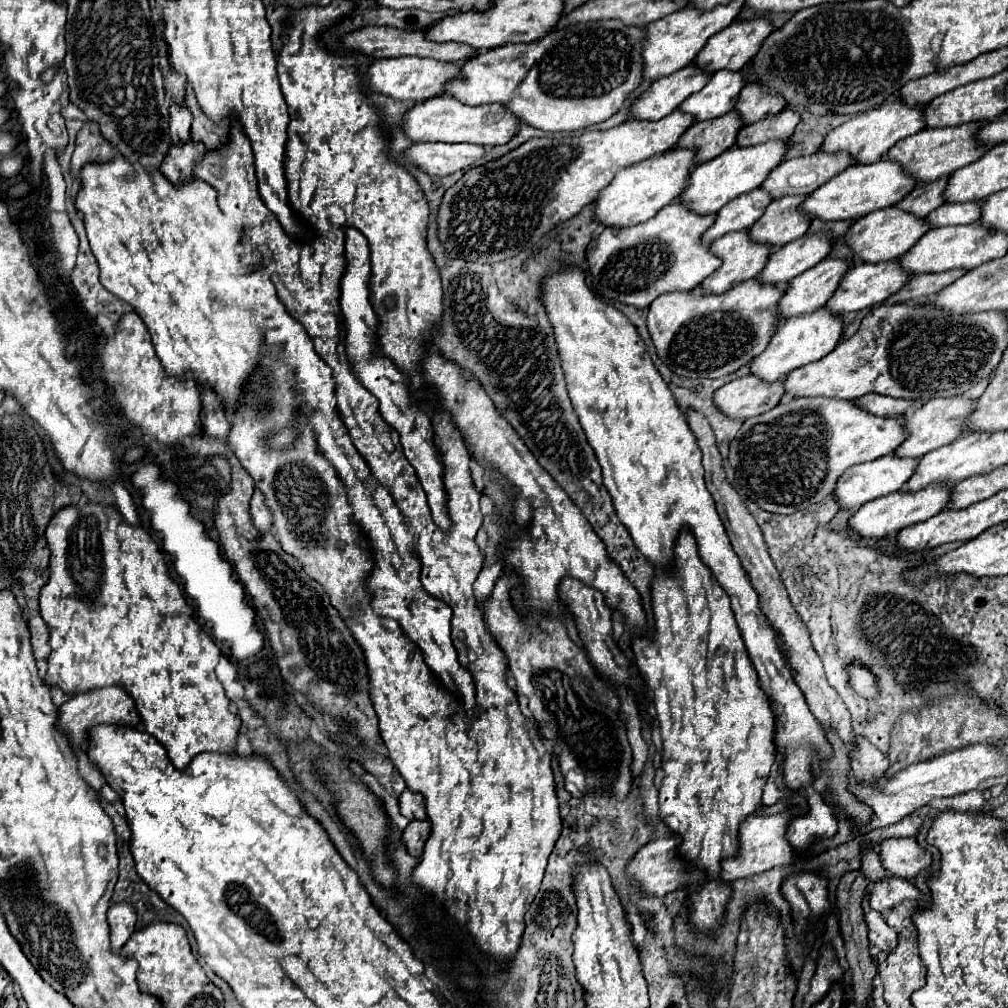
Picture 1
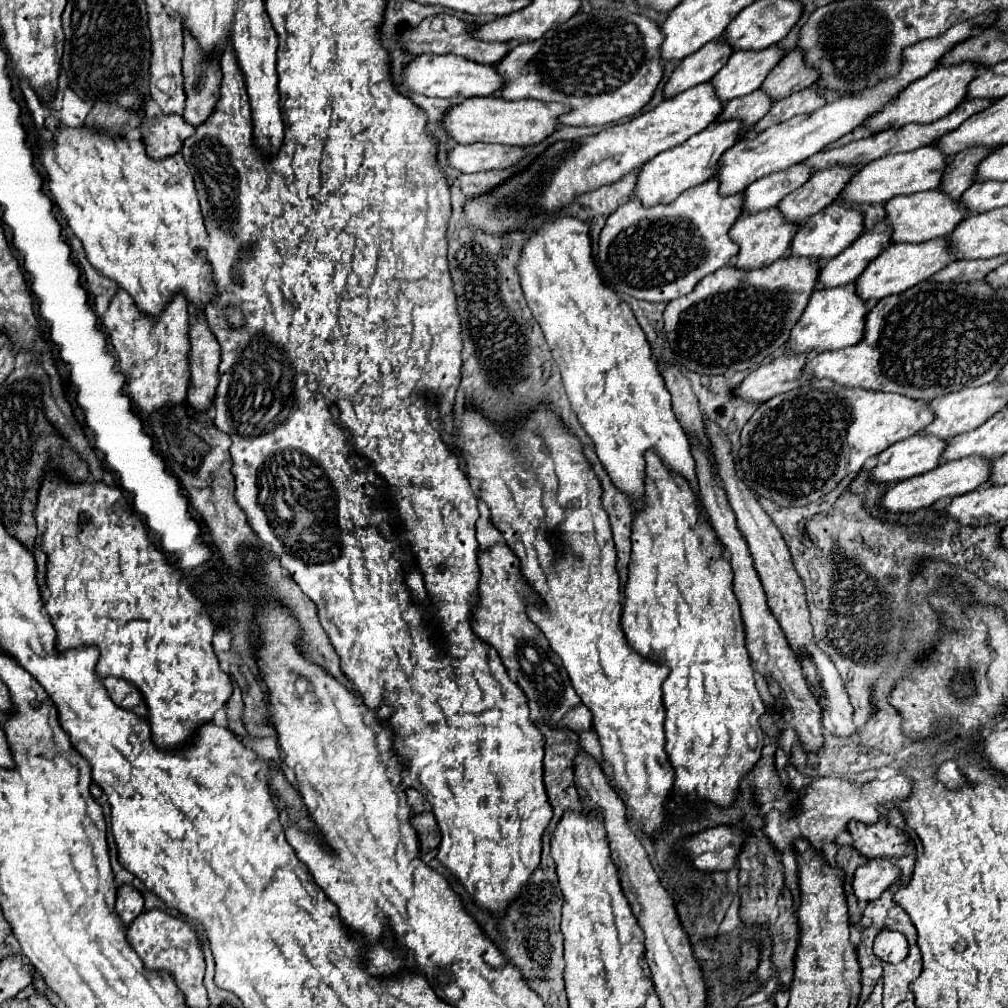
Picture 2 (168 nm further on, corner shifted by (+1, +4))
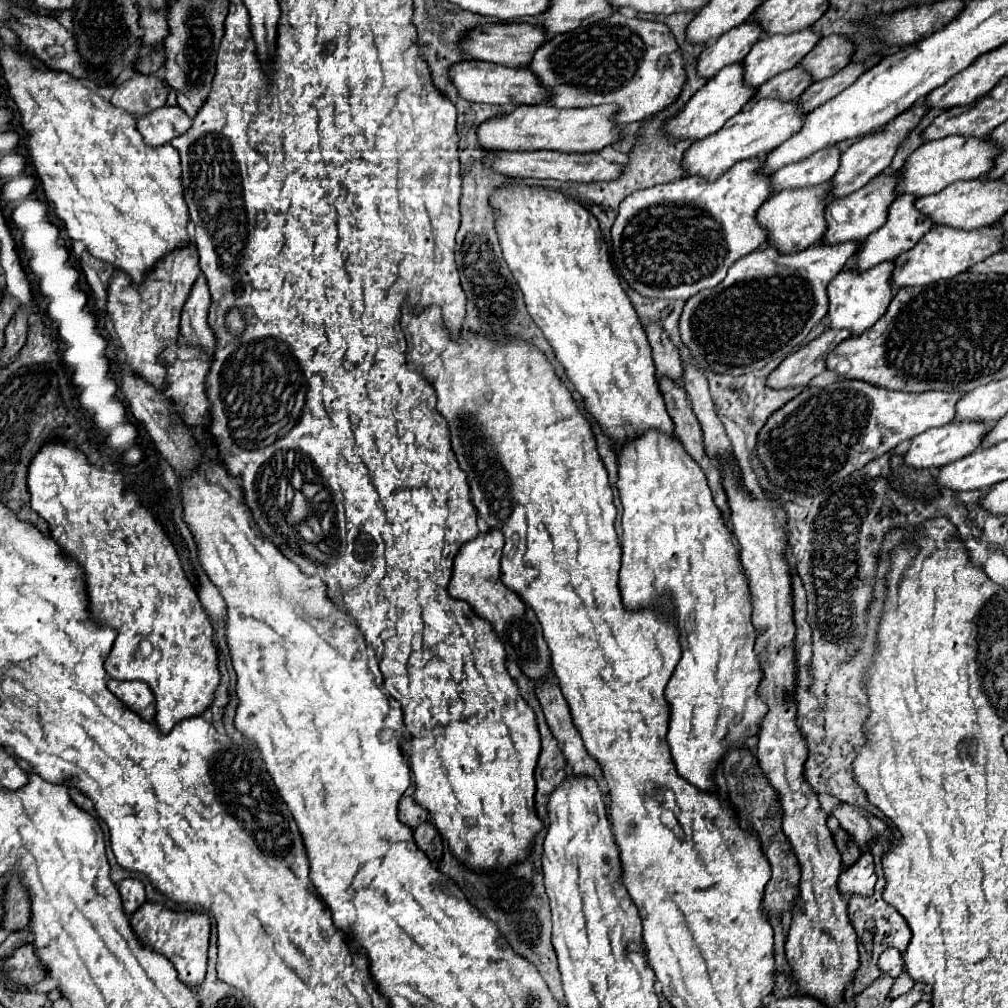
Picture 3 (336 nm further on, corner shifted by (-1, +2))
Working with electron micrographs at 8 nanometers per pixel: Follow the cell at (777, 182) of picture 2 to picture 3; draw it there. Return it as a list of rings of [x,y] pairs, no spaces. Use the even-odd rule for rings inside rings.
[[[827,146],[819,152],[815,152],[811,158],[805,158],[797,164],[789,164],[781,170],[777,170],[769,182],[771,182],[771,194],[777,194],[781,190],[795,190],[795,188],[809,188],[821,182],[827,182],[839,168],[839,148]]]

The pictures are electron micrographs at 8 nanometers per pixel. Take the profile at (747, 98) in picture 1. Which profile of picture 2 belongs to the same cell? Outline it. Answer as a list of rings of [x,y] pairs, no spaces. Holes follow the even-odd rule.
[[[795,48],[773,68],[773,72],[763,82],[763,90],[771,92],[773,100],[781,100],[791,92],[809,88],[811,84],[817,82],[817,78],[819,72],[813,66],[807,66],[803,50]]]

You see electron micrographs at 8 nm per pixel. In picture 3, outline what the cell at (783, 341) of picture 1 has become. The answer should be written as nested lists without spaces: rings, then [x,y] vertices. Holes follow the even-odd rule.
[[[881,262],[873,266],[873,270],[855,274],[849,270],[839,272],[827,286],[829,310],[827,310],[827,330],[849,330],[851,336],[865,334],[887,310],[893,290],[889,286],[889,276],[893,270],[893,262]]]

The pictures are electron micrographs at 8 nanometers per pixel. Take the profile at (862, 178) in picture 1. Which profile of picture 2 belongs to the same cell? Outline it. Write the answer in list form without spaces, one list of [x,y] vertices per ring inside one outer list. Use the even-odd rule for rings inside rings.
[[[921,146],[911,152],[883,156],[879,160],[865,164],[859,170],[859,176],[853,176],[853,180],[843,188],[841,196],[849,204],[883,204],[895,196],[933,190],[933,188],[939,188],[941,178],[947,170],[947,164],[949,164],[949,158],[943,152],[939,152],[937,146]]]

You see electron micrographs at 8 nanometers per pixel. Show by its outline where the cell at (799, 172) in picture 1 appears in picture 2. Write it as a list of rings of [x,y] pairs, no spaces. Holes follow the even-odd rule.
[[[967,100],[967,102],[961,102],[951,114],[947,114],[943,120],[935,120],[931,124],[907,124],[903,128],[897,128],[897,130],[885,130],[885,132],[879,132],[879,134],[873,134],[869,138],[863,138],[863,140],[857,140],[857,142],[851,142],[847,146],[841,146],[841,148],[835,148],[835,150],[823,150],[819,154],[815,154],[813,158],[805,160],[805,164],[811,164],[815,170],[823,170],[827,166],[835,166],[835,164],[867,164],[867,162],[873,162],[881,156],[887,156],[887,154],[897,154],[897,152],[909,152],[909,150],[915,150],[915,148],[921,148],[921,146],[929,146],[929,144],[935,144],[943,134],[947,132],[953,132],[957,130],[969,116],[975,116],[977,112],[983,112],[985,108],[989,108],[993,102],[991,100]]]

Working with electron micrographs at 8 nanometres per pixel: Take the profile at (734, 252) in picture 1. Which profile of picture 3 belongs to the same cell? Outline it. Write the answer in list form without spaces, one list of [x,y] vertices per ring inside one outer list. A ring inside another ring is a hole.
[[[827,182],[821,186],[811,186],[805,190],[783,190],[779,194],[769,196],[763,206],[757,210],[757,222],[767,232],[767,244],[773,246],[781,254],[795,254],[801,252],[813,244],[817,244],[825,232],[825,194]]]

